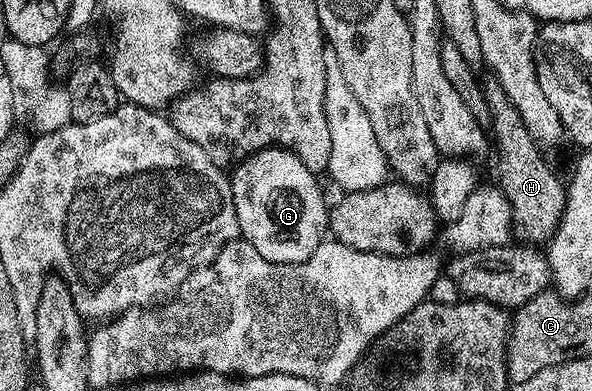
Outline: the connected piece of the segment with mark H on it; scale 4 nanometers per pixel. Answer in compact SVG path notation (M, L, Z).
M489 77L489 80L484 80L483 90L491 124L493 123L494 131L491 133L497 137L497 163L501 166L499 186L505 192L513 210L513 230L516 238L521 238L518 240L525 245L548 244L565 212L566 184L557 180L556 173L541 156L542 148L537 140L531 137L527 125L523 123L523 117L519 115L519 109L511 103L511 97L507 95L500 81L496 77Z

